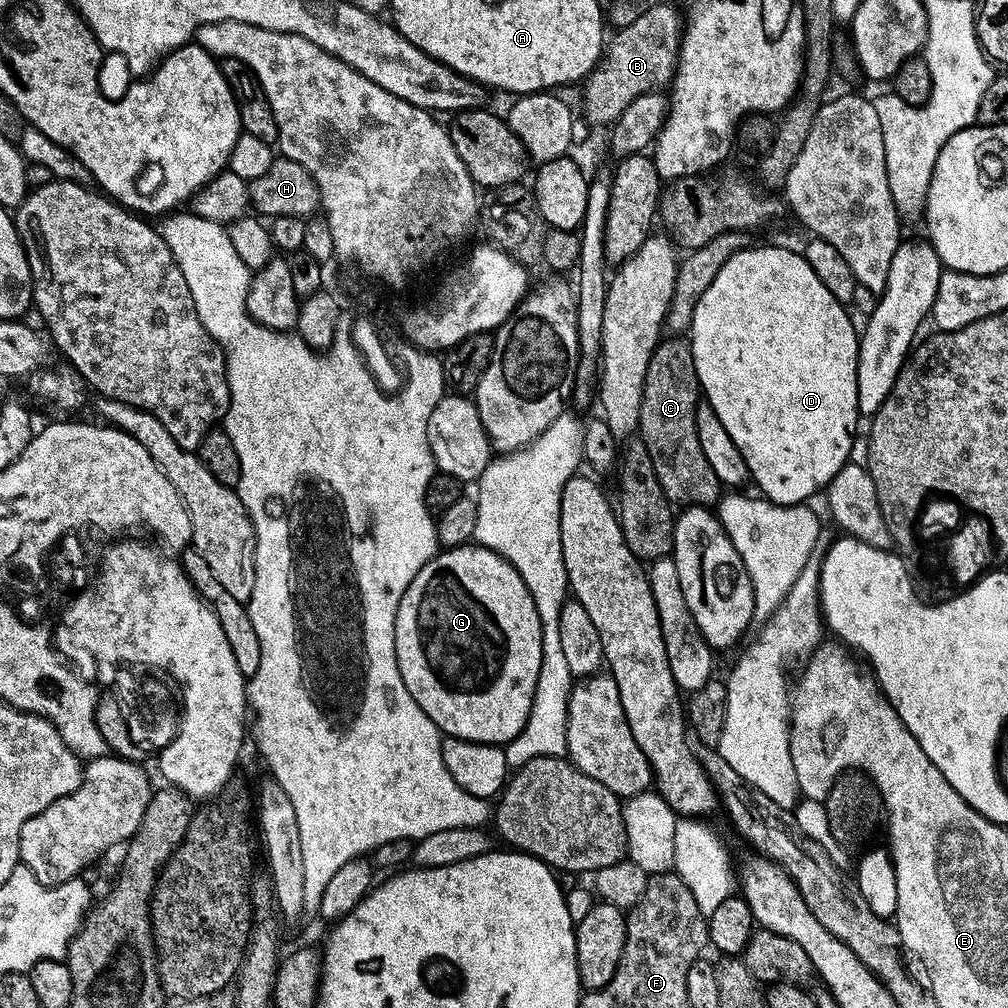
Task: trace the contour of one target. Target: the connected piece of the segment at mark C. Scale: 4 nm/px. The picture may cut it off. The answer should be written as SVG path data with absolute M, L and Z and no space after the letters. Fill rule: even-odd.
M680 336L663 339L652 352L647 368L637 431L646 446L663 494L672 492L672 488L668 488L672 480L680 480L680 488L684 488L684 500L678 506L682 508L712 508L719 503L722 495L721 482L708 463L697 436L695 412L699 401L700 391L691 343ZM672 444L684 444L684 468L672 468L672 460L664 456L664 448L672 448ZM672 472L676 472L676 476L672 476Z

